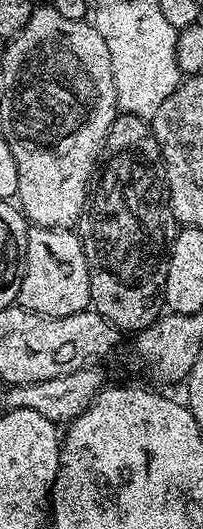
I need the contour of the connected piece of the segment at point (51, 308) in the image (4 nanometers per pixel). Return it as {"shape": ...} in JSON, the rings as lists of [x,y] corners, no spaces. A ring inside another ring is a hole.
{"shape":[[[29,228],[17,304],[29,312],[51,318],[67,318],[90,307],[87,258],[73,228]]]}

